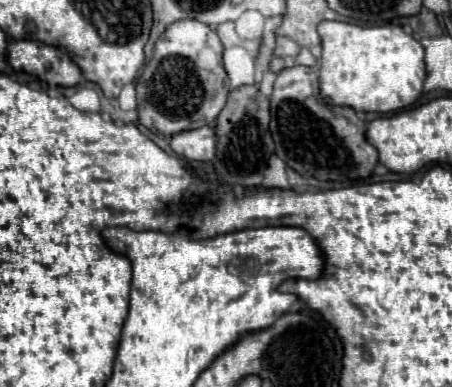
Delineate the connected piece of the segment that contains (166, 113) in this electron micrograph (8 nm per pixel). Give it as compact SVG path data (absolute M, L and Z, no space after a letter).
M196 19L176 21L158 39L154 57L138 79L140 123L162 135L212 125L226 105L228 91L228 75L222 65L222 43L218 35Z

